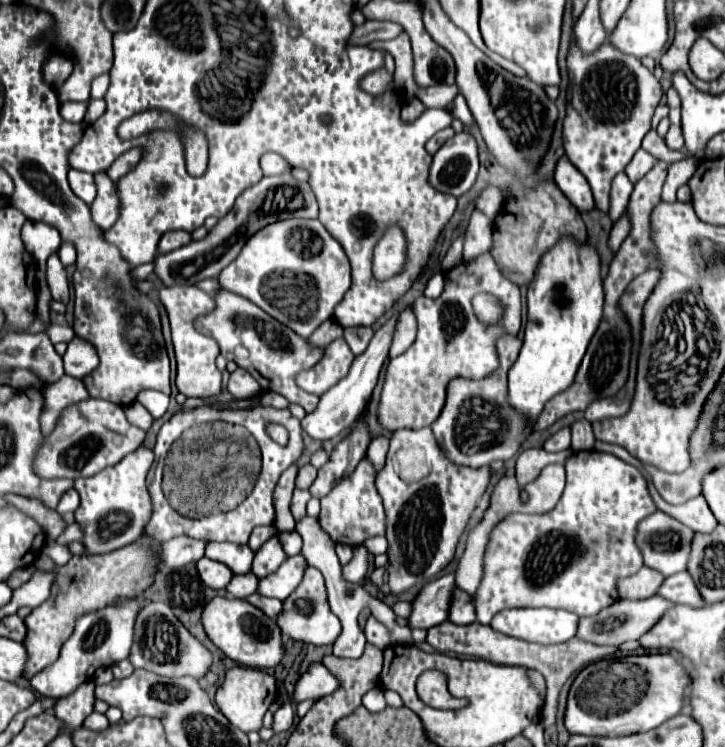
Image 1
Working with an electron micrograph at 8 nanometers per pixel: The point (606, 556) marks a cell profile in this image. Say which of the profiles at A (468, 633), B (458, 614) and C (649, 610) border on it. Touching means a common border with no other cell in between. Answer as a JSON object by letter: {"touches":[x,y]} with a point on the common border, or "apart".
{"A":{"touches":[520,638]},"B":{"touches":[474,607]},"C":{"touches":[592,614]}}

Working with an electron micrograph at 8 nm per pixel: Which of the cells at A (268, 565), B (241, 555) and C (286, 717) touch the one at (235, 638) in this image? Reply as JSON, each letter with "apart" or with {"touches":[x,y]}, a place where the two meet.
{"A":"apart","B":"apart","C":"apart"}

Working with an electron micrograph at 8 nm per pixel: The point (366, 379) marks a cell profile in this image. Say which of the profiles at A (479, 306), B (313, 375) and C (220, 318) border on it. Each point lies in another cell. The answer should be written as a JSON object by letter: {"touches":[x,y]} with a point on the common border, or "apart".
{"A":"apart","B":{"touches":[341,379]},"C":{"touches":[316,405]}}

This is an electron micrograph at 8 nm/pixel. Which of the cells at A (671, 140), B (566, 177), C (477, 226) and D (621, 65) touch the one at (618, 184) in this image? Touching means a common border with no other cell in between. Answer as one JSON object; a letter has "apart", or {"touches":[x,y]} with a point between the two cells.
{"A":"apart","B":"apart","C":"apart","D":{"touches":[610,189]}}

